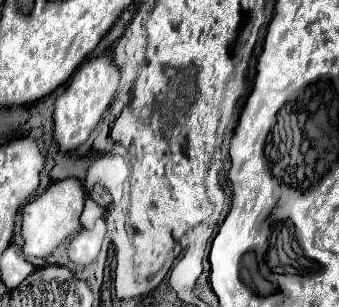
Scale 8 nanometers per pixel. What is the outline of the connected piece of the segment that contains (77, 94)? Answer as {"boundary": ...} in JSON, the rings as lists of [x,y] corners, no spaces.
{"boundary":[[[97,56],[79,66],[73,74],[67,90],[55,102],[55,142],[63,152],[77,150],[93,132],[105,110],[109,108],[115,90],[119,86],[119,68],[109,56]]]}

